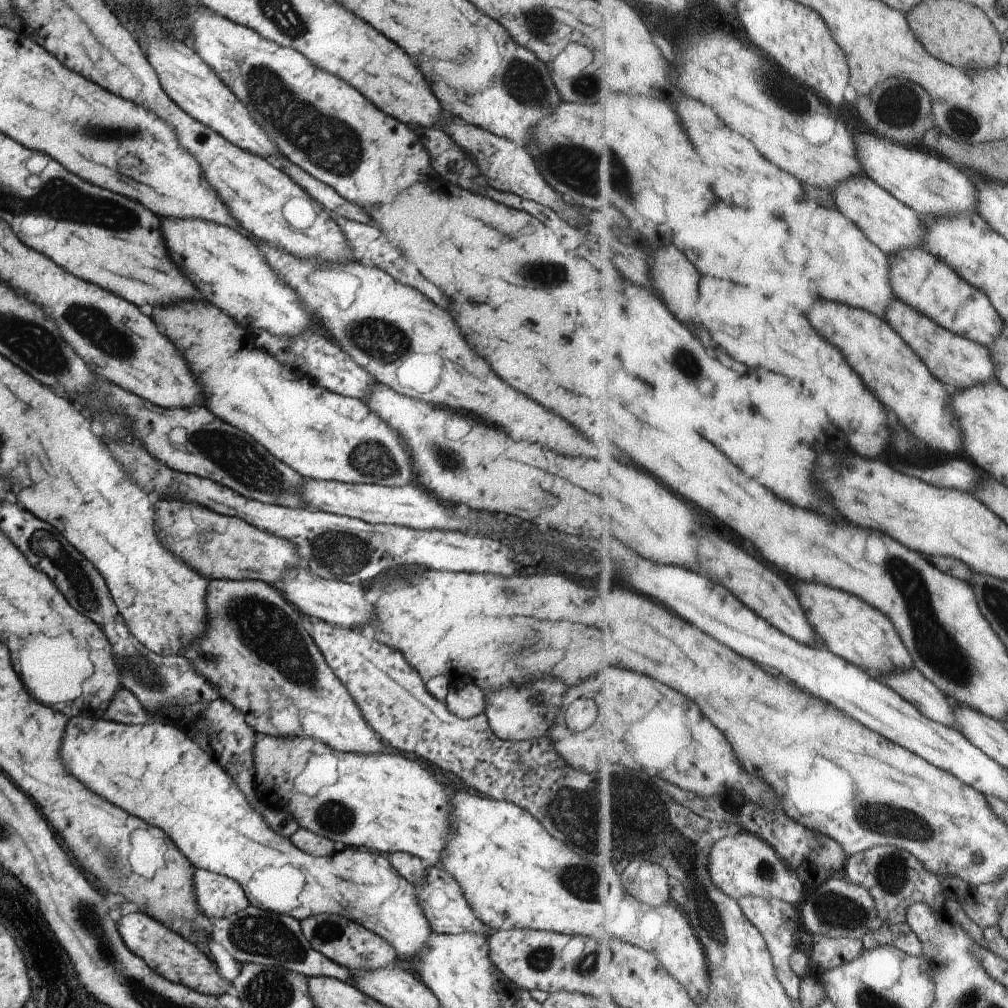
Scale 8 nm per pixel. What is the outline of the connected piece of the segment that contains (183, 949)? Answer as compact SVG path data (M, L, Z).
M143 912L129 913L116 920L116 926L124 944L159 975L173 983L180 983L199 993L221 995L225 993L225 981L217 971L216 964L188 939L166 928L155 918Z

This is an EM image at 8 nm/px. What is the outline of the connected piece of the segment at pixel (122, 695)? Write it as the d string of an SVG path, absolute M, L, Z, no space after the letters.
M123 686L109 700L103 718L123 725L143 725L152 722L152 715L142 708L137 696Z

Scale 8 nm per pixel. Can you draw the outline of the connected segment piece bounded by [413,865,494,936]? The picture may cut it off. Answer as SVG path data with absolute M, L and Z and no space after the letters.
M431 865L425 868L425 877L422 880L422 884L414 883L413 891L418 898L419 905L423 908L425 917L429 920L432 931L446 934L475 932L485 936L489 936L494 932L478 918L473 908L470 908L458 881L440 866Z

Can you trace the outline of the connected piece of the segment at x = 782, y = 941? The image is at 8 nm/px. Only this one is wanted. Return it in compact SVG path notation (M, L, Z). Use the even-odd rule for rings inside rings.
M748 895L740 900L746 914L754 921L754 924L762 930L768 939L770 948L775 954L775 959L779 968L780 978L784 981L790 994L801 1004L801 994L804 986L804 979L793 969L792 957L799 949L797 940L802 926L806 926L802 904L792 904L780 897L761 897Z

